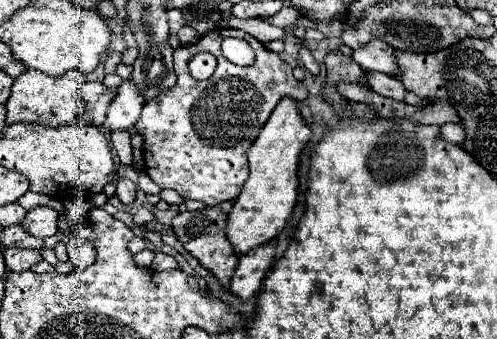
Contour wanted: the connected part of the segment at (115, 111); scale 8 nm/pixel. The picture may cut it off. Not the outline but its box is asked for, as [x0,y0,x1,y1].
[103,79,145,131]

